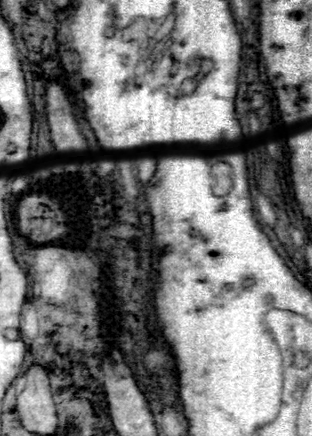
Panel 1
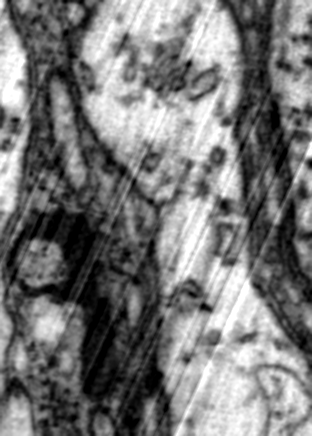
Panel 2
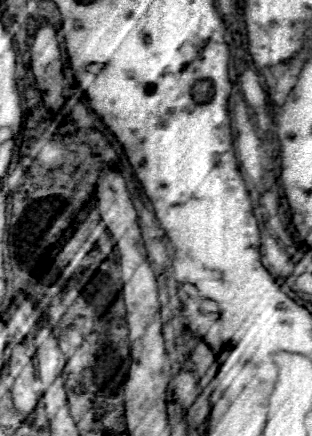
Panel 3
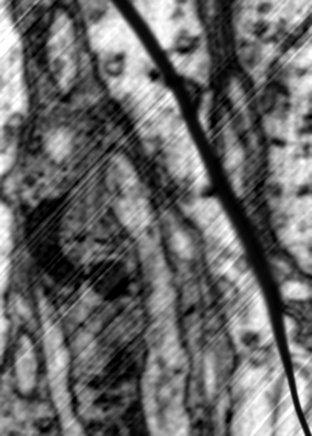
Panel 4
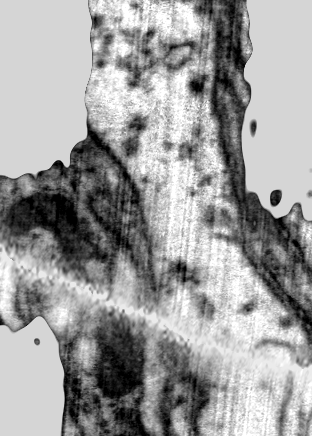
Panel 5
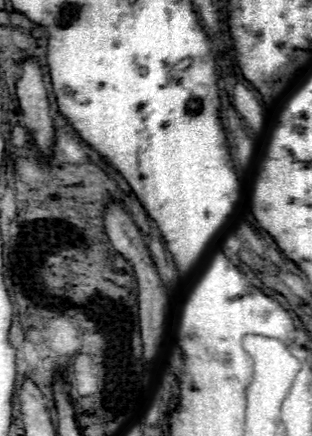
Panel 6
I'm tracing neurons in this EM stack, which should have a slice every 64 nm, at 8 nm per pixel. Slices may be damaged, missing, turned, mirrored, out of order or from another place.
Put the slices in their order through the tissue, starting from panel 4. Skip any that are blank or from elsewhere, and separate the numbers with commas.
4, 3, 6, 5, 2, 1

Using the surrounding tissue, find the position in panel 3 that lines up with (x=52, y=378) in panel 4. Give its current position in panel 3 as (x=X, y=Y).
(x=47, y=380)

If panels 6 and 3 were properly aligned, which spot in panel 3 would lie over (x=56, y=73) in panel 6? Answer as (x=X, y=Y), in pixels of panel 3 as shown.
(x=68, y=50)

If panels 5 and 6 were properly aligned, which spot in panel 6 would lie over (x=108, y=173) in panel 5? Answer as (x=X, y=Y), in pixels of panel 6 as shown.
(x=121, y=200)

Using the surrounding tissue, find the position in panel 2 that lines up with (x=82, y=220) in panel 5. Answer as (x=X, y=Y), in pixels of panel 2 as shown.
(x=96, y=235)

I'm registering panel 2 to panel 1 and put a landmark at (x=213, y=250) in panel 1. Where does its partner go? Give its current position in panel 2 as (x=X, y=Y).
(x=206, y=304)

